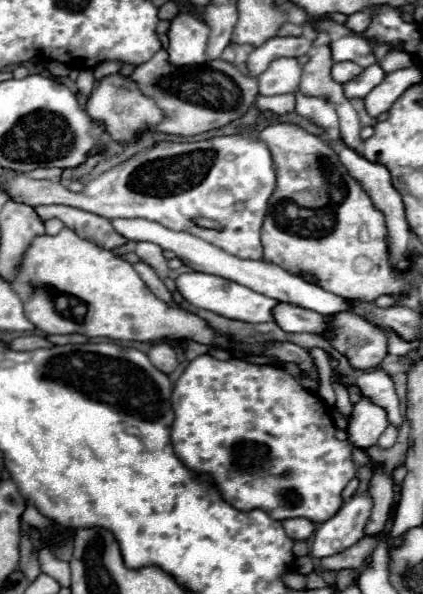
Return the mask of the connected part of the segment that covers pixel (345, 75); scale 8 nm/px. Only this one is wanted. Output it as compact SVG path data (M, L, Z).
M335 62L333 64L333 80L335 82L341 82L341 84L353 80L361 72L363 72L363 68L357 66L355 62Z

